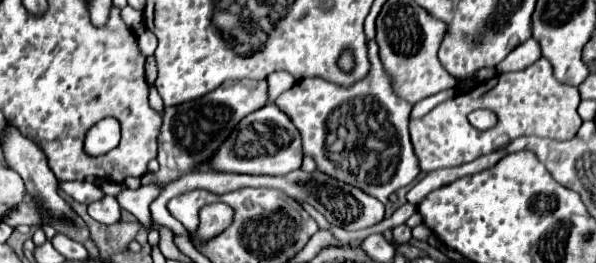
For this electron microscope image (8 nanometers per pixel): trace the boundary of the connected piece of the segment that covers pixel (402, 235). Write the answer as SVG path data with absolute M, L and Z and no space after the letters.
M401 224L401 226L393 228L393 240L395 240L397 246L409 242L409 240L411 240L411 228L409 228L407 224Z

